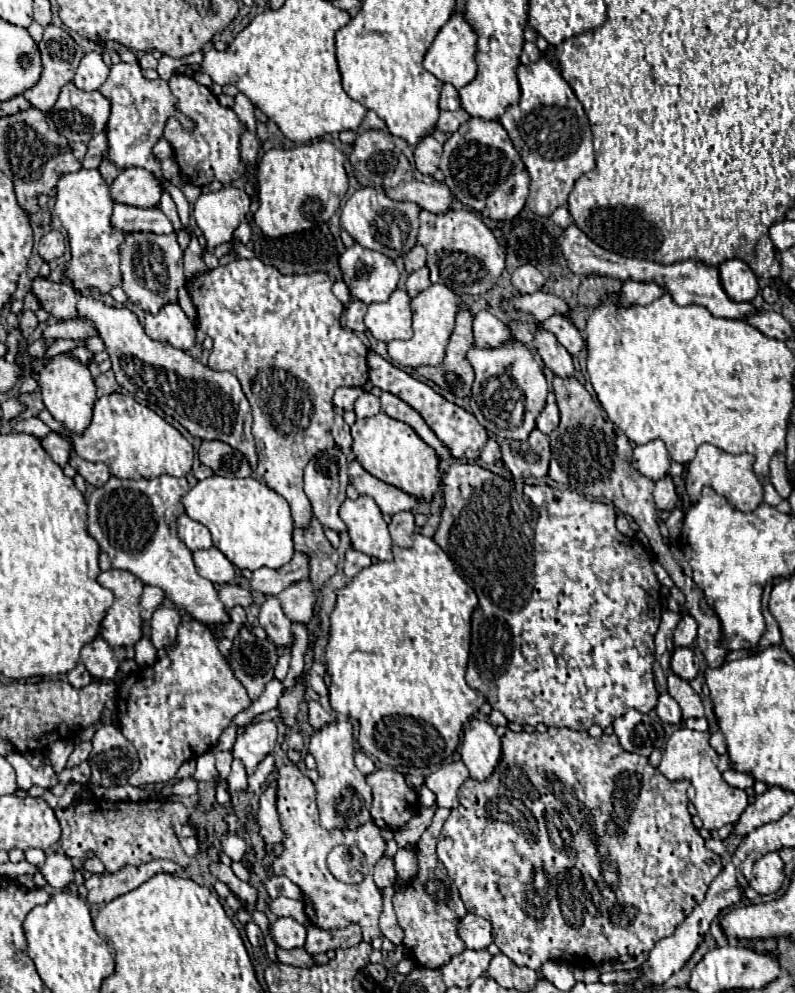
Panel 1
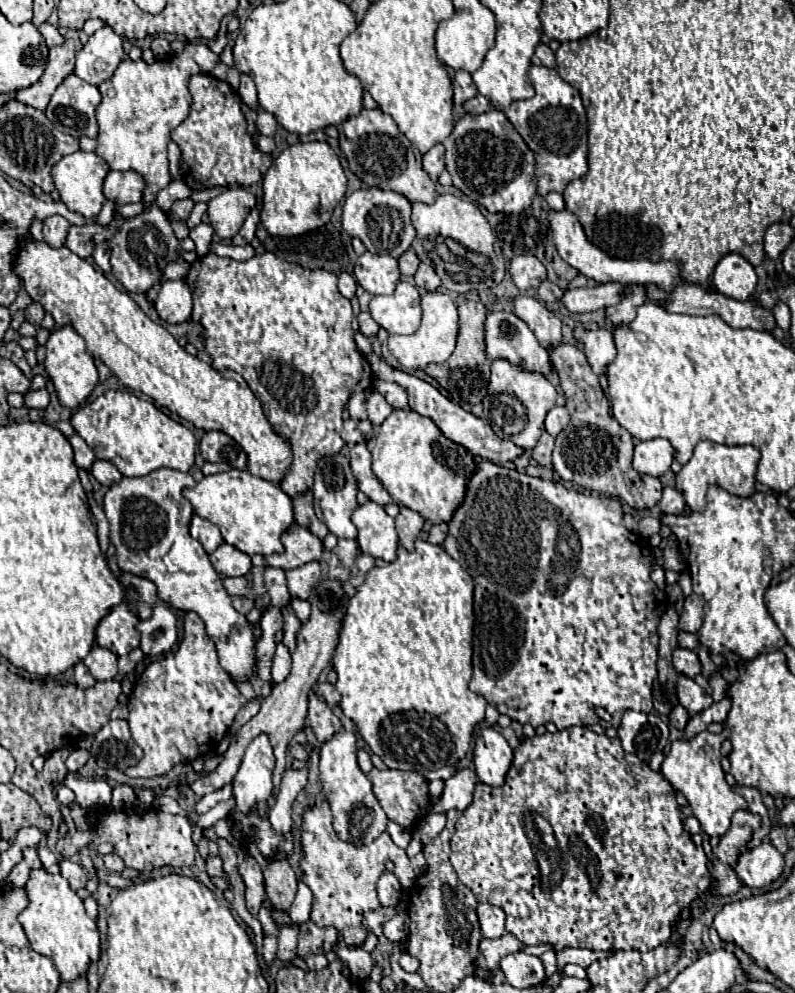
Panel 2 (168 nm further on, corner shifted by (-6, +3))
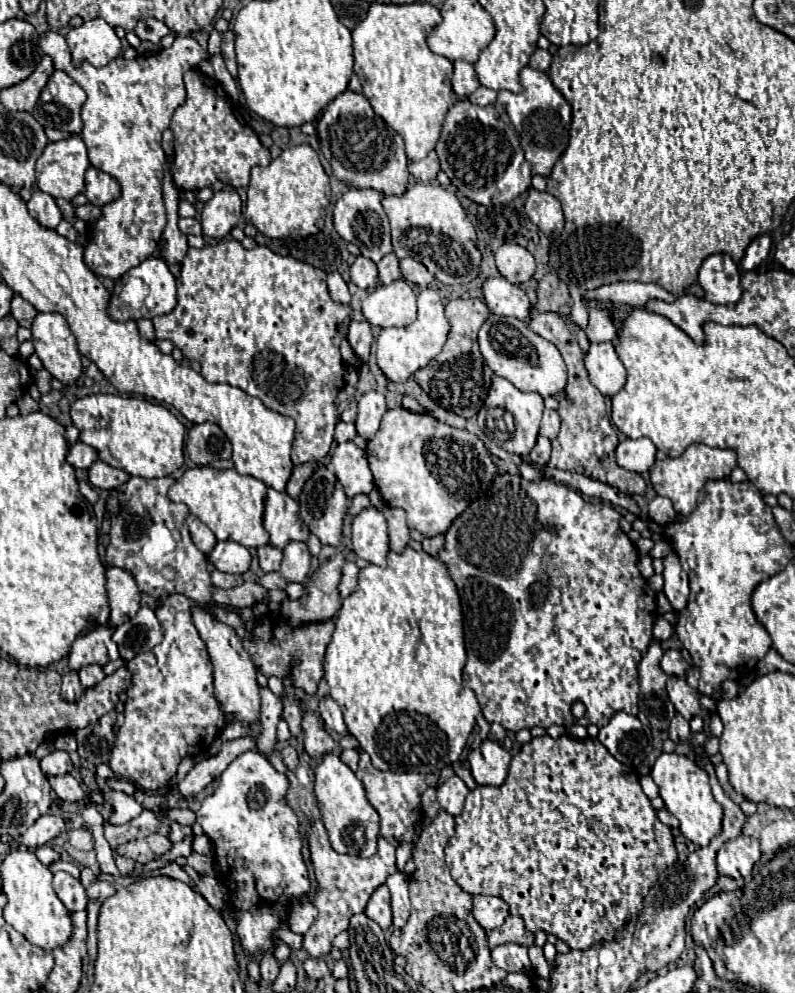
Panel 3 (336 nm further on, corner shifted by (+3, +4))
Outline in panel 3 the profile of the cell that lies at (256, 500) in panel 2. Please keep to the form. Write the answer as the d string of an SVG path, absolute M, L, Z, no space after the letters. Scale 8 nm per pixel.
M212 466L188 468L168 490L172 502L184 502L188 510L198 516L218 540L234 540L246 548L258 548L270 542L262 526L266 484L252 476L242 476L236 470L218 470Z

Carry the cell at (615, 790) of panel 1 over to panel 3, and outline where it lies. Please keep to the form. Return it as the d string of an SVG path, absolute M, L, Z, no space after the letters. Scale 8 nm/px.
M568 736L560 738L534 738L530 744L524 744L522 750L512 758L512 766L508 772L508 778L502 786L478 786L466 796L464 802L464 812L456 816L456 834L448 840L446 844L446 864L452 872L452 878L470 894L492 894L492 896L502 896L510 904L510 914L518 914L524 918L524 924L530 932L546 930L548 934L554 934L556 938L564 940L570 948L576 950L586 950L592 944L600 940L612 940L616 930L622 928L628 920L636 918L642 900L648 894L648 890L654 886L656 878L660 872L664 872L668 866L676 862L678 854L674 848L674 838L668 826L664 826L654 808L650 806L650 800L640 788L638 782L638 772L620 764L596 738L586 738L586 740L576 740Z

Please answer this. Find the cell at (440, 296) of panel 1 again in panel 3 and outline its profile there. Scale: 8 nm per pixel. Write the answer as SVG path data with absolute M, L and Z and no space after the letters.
M426 288L418 296L418 318L414 324L404 328L384 328L376 340L376 362L382 374L390 382L406 382L416 370L424 368L432 358L436 358L446 342L450 324L444 316L444 306L440 302L440 296Z

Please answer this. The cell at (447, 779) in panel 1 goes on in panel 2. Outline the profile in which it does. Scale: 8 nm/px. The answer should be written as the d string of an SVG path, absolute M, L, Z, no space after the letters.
M459 767L453 777L445 781L445 789L440 799L433 804L432 810L435 813L445 813L449 809L465 811L471 803L471 795L477 783L477 775L469 767Z

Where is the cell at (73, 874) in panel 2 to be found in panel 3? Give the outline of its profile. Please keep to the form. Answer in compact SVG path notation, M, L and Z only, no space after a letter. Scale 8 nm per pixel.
M56 872L52 884L54 884L54 890L56 890L58 898L68 908L68 912L78 912L78 910L86 908L86 904L88 904L86 890L68 872Z

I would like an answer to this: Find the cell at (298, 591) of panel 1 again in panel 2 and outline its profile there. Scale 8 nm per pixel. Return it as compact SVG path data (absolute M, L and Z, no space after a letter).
M311 561L287 573L289 593L291 597L297 597L297 599L307 599L319 583L321 583L321 567L317 561Z

